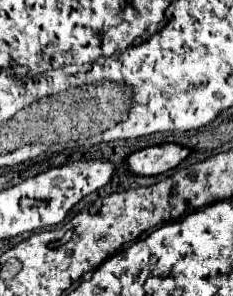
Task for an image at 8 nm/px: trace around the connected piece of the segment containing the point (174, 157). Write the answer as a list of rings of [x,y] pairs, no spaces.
[[[161,144],[137,150],[125,158],[125,164],[131,174],[137,176],[155,176],[175,168],[183,158],[187,158],[189,150],[177,144]]]

